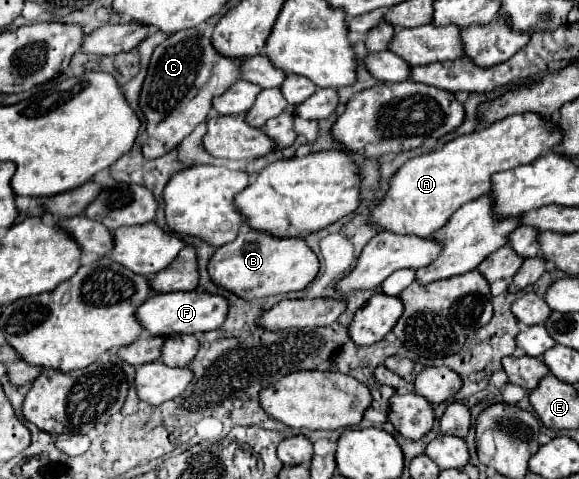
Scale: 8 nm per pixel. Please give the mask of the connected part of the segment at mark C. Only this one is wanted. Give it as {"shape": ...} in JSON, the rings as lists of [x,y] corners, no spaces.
{"shape":[[[195,28],[171,34],[159,44],[151,56],[147,78],[141,90],[141,110],[147,118],[147,142],[143,144],[145,158],[159,158],[171,152],[179,142],[193,132],[193,128],[207,120],[213,108],[213,98],[221,96],[239,80],[239,64],[243,60],[231,60],[219,56],[211,48],[211,40],[199,34]]]}

